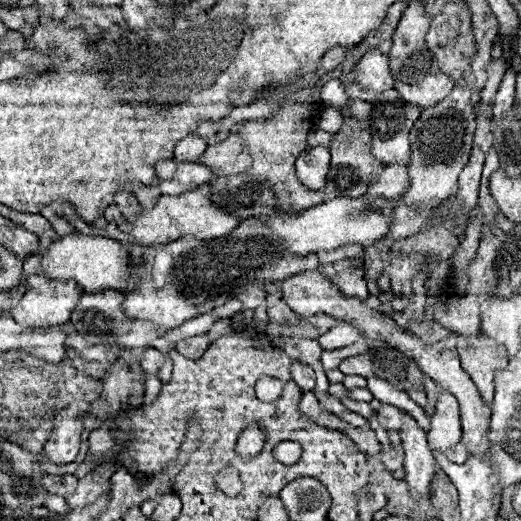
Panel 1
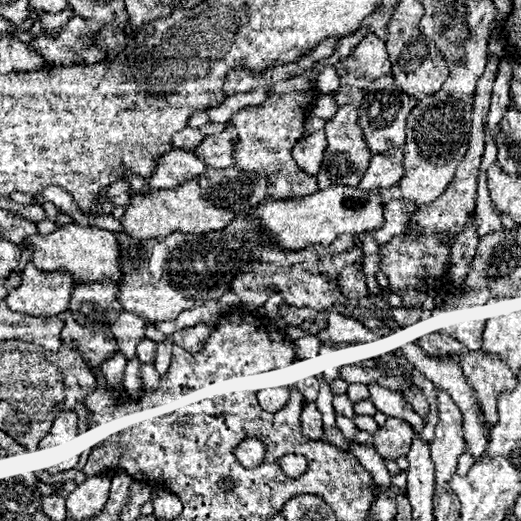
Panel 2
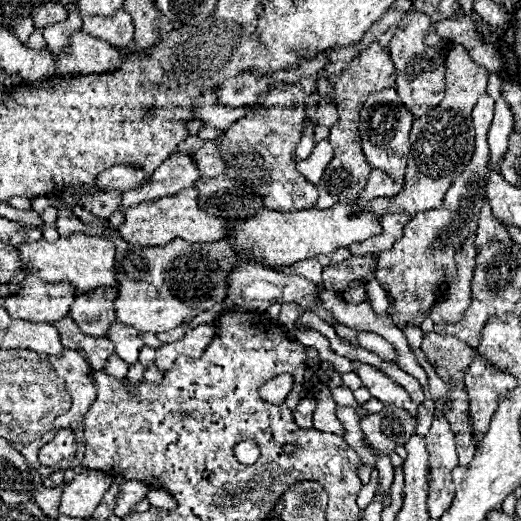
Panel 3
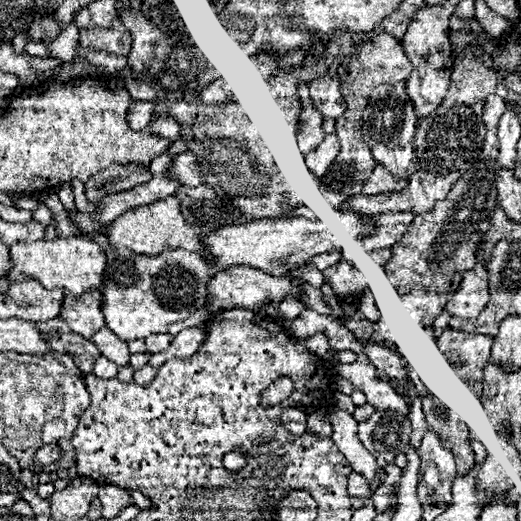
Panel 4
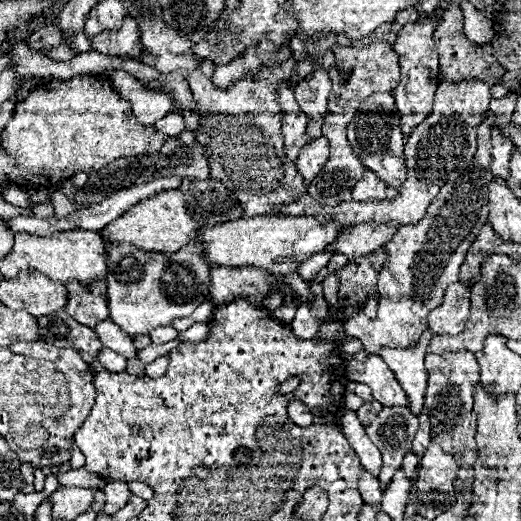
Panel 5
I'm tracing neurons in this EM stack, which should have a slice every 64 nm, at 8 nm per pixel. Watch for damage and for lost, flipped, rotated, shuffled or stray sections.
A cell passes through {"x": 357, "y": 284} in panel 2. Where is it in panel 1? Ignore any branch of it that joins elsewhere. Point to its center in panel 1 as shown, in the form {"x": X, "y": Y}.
{"x": 352, "y": 286}

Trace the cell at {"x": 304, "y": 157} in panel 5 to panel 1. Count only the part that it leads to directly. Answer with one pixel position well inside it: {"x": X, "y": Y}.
{"x": 313, "y": 165}

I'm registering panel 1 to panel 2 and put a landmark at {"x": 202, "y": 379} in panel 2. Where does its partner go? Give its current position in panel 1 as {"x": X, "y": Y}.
{"x": 203, "y": 384}

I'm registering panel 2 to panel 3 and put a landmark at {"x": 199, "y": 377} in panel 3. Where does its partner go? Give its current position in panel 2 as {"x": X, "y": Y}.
{"x": 197, "y": 371}

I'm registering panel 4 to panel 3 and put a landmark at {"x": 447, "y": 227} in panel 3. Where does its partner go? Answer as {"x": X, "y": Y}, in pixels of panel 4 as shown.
{"x": 458, "y": 219}

